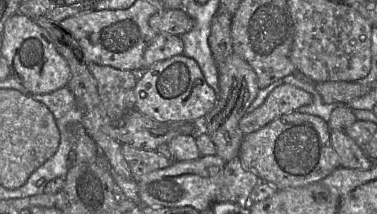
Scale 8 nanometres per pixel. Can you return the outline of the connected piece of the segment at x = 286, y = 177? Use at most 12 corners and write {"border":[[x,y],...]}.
{"border":[[294,111],[243,135],[244,169],[277,190],[341,167],[328,122]]}

